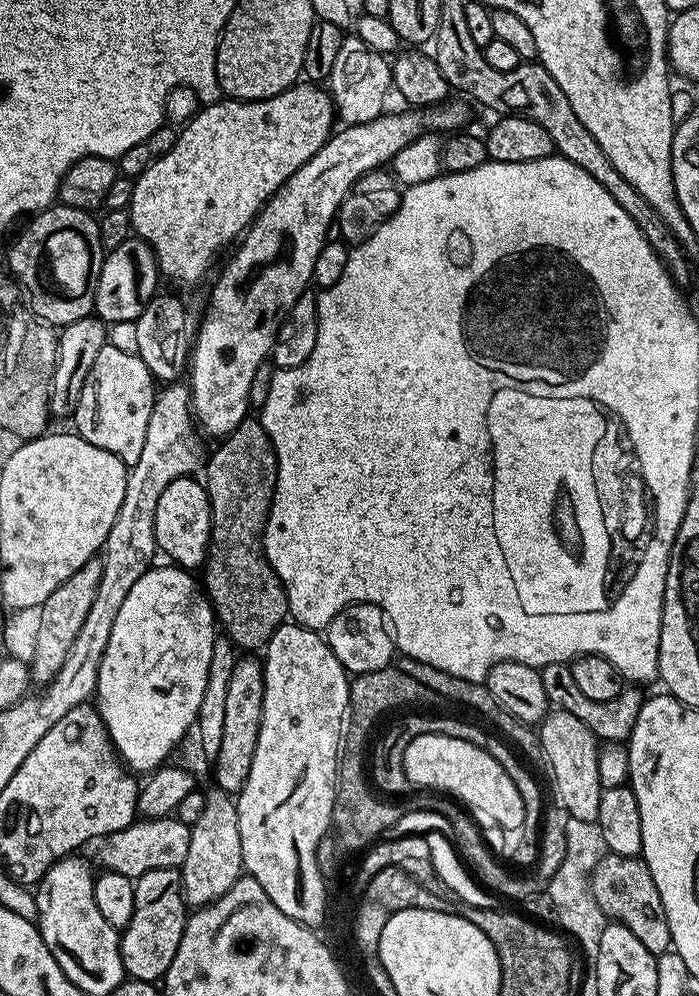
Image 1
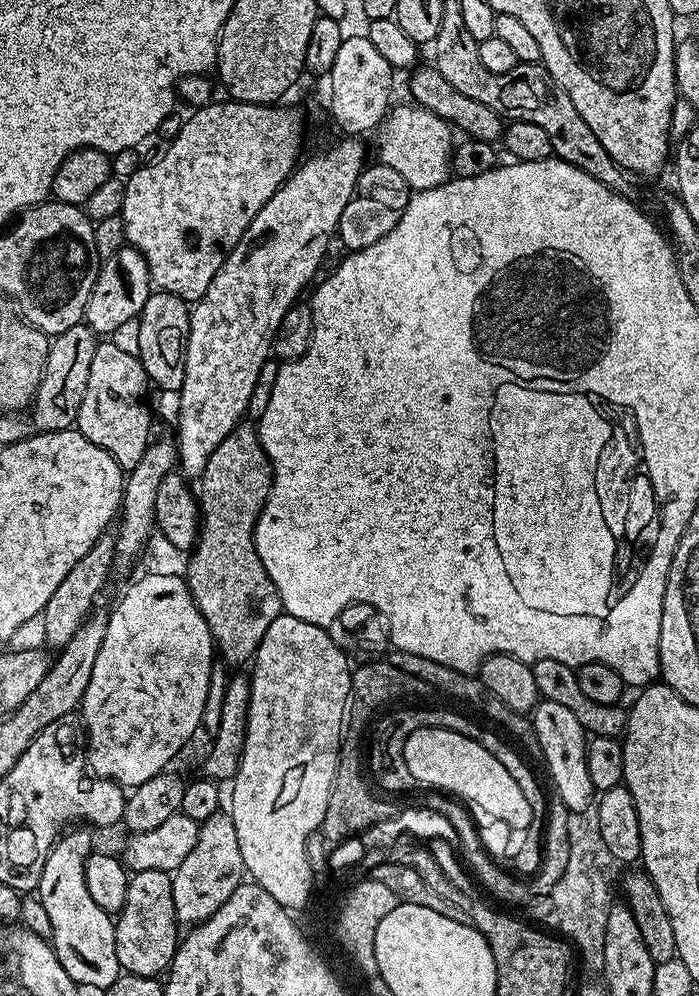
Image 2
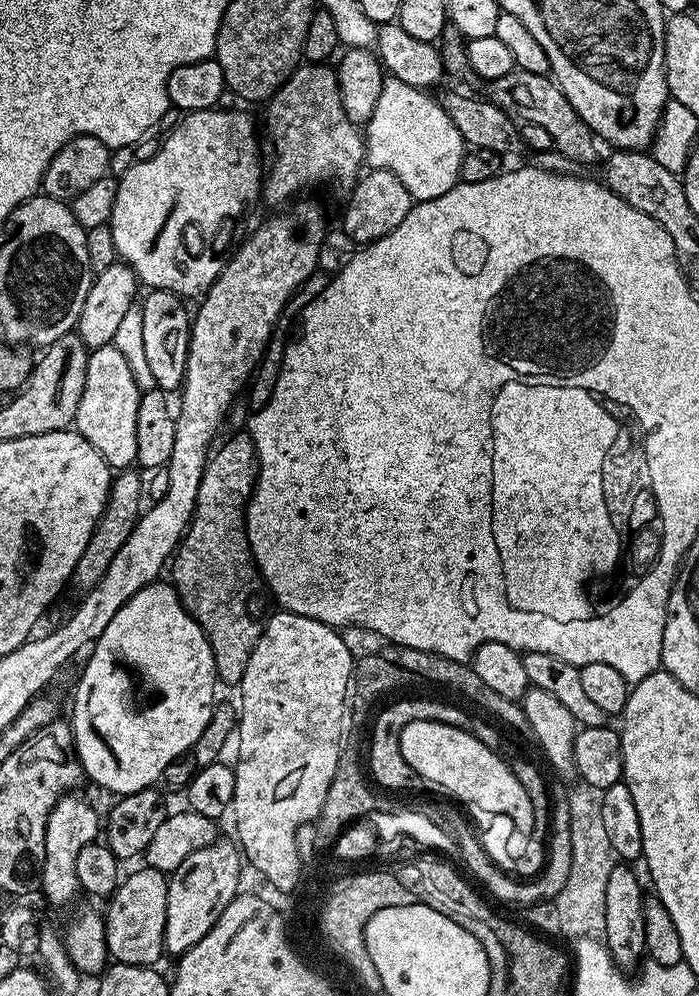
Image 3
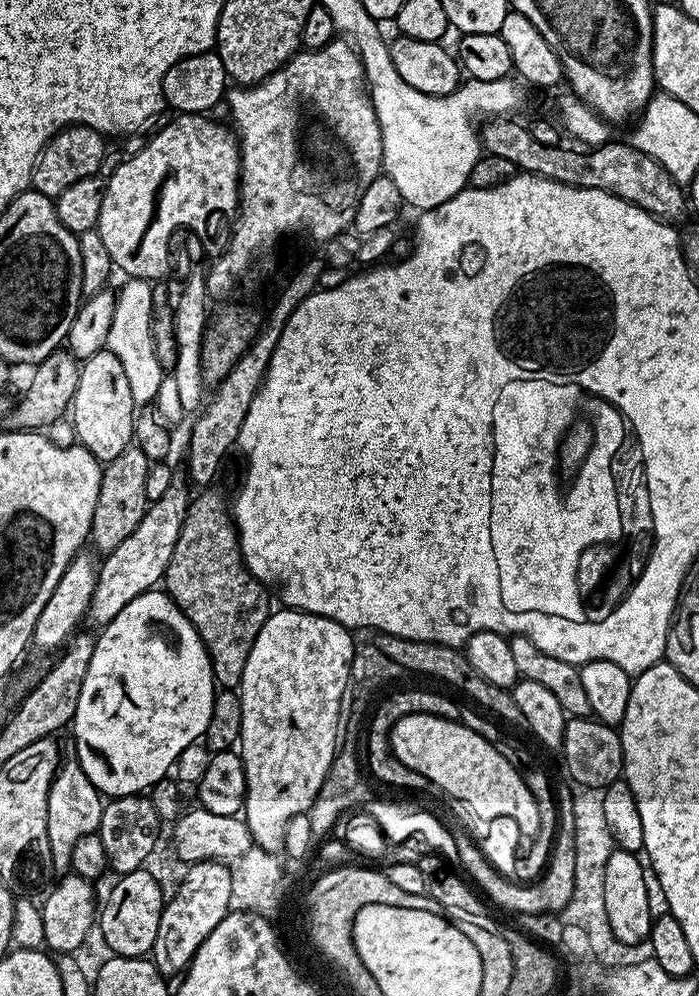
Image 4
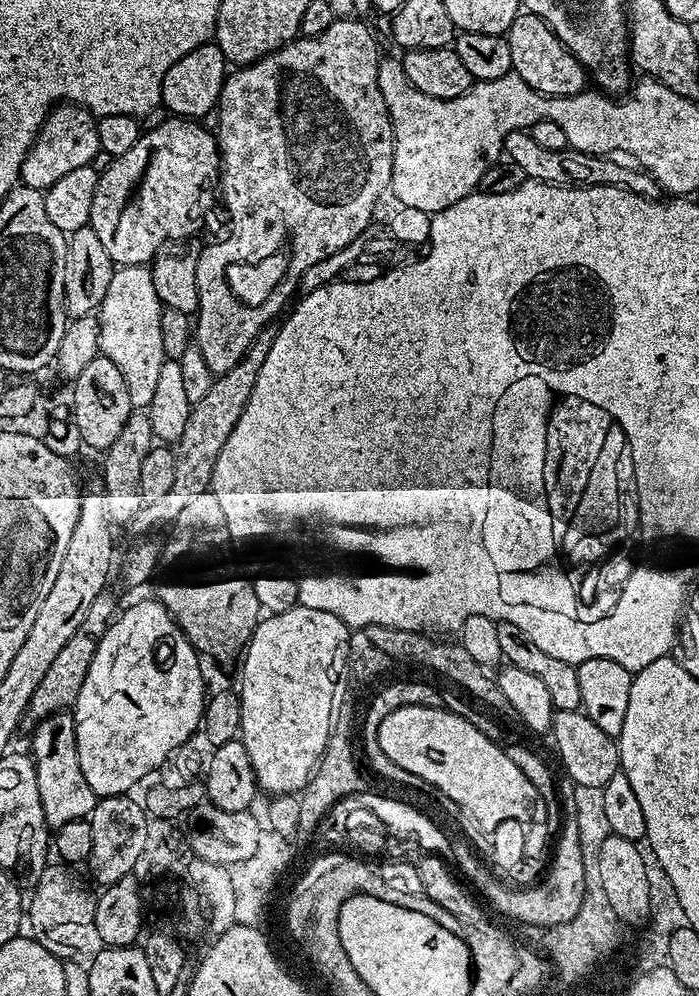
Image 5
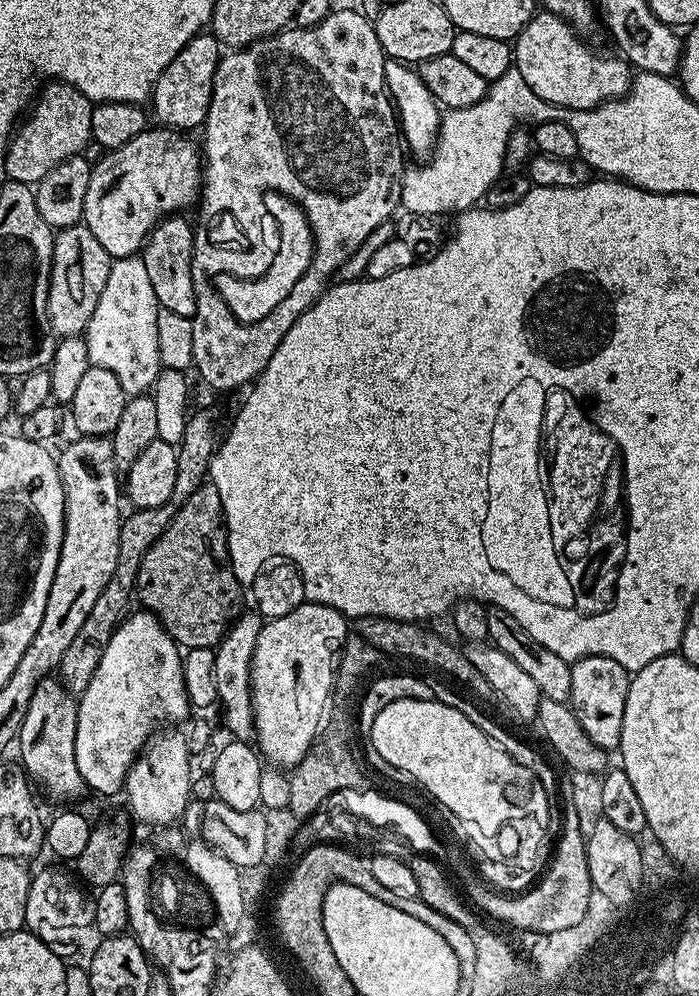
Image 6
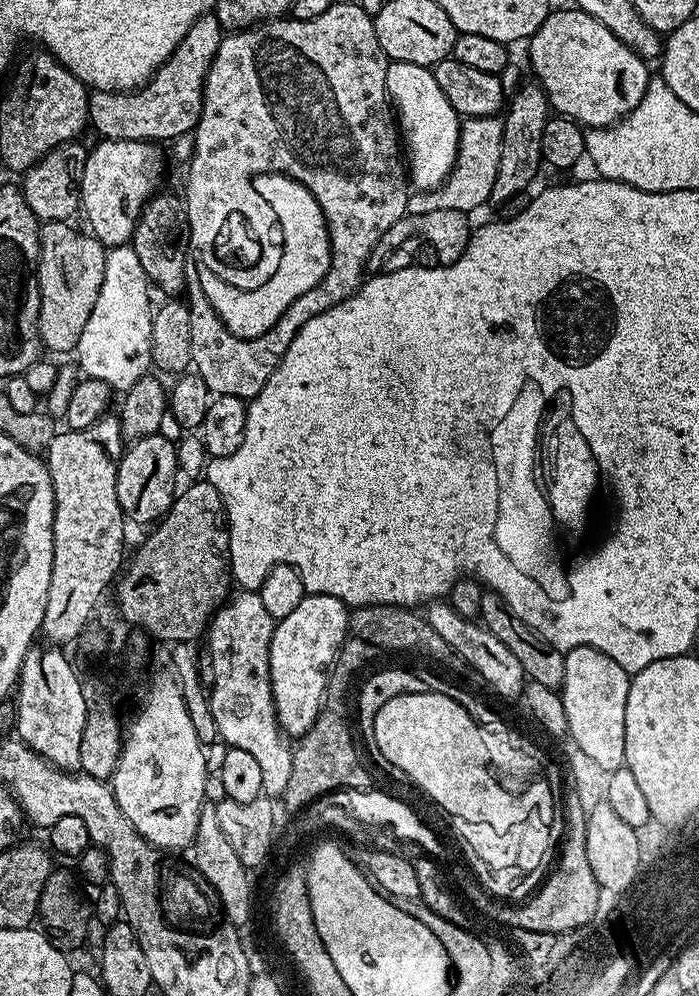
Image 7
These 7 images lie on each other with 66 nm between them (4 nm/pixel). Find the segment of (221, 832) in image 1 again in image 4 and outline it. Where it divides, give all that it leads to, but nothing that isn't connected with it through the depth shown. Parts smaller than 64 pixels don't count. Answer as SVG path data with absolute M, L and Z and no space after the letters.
M197 860L187 865L188 873L178 887L167 897L158 918L158 935L150 959L166 978L179 977L194 958L198 946L226 918L230 911L231 876L233 869L219 860Z

